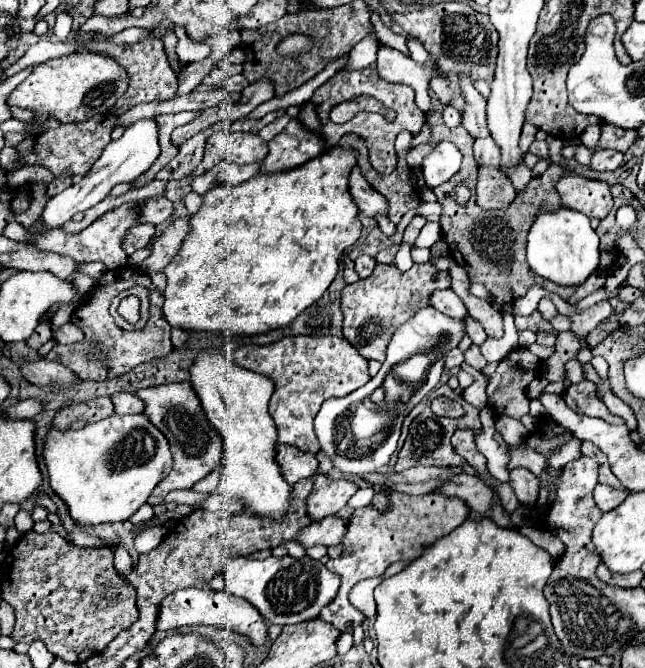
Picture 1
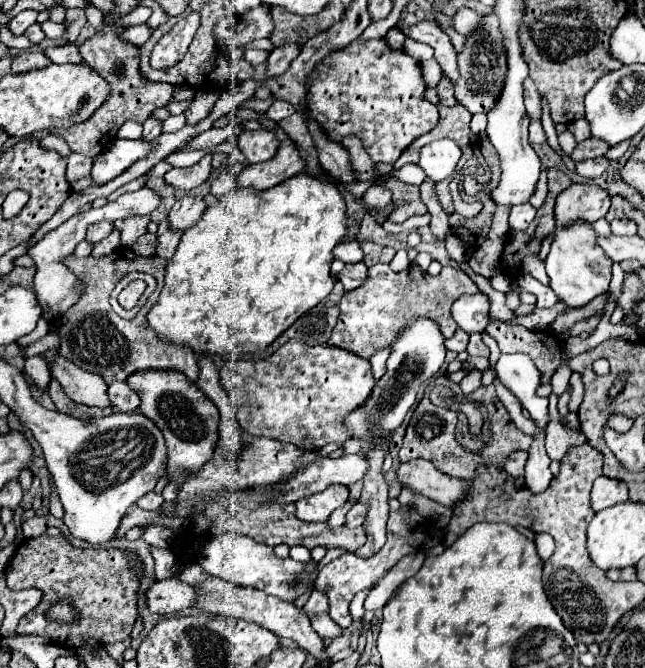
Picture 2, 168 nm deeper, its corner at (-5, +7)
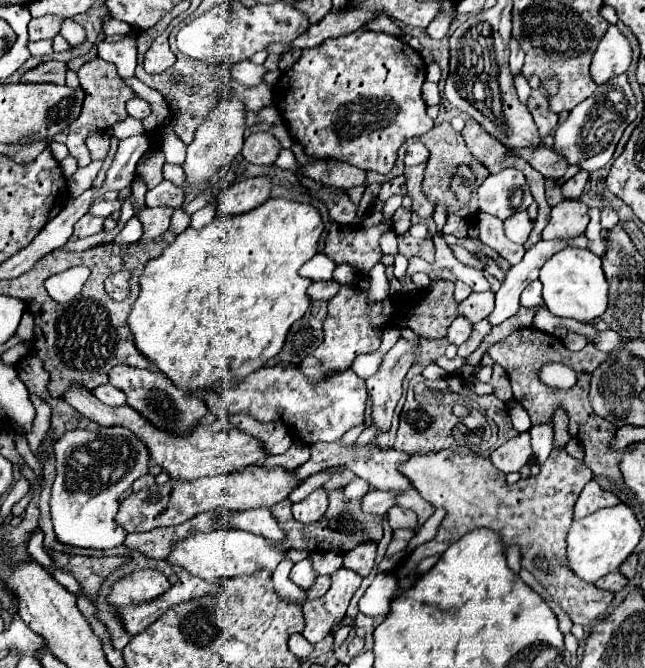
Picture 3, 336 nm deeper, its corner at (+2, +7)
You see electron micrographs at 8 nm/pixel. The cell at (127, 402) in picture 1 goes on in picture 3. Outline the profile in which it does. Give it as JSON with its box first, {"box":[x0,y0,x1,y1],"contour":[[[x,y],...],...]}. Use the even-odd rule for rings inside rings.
{"box":[91,383,125,407],"contour":[[[105,383],[105,385],[99,385],[91,391],[101,403],[105,405],[111,405],[111,407],[119,407],[119,405],[125,405],[125,393],[119,391],[117,387]]]}

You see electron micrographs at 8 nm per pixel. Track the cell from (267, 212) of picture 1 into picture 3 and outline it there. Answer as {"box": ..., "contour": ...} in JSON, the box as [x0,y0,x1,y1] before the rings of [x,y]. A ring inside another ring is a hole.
{"box":[127,199,323,393],"contour":[[[269,199],[265,201],[261,207],[249,211],[249,213],[243,213],[239,217],[231,217],[231,219],[213,219],[207,227],[195,231],[195,229],[185,229],[181,235],[177,235],[177,239],[157,257],[157,259],[151,259],[141,277],[139,277],[139,295],[131,307],[131,313],[127,317],[129,321],[129,329],[133,333],[133,341],[135,341],[135,347],[167,377],[173,381],[173,385],[177,385],[179,389],[187,389],[189,393],[197,393],[199,389],[213,389],[217,383],[225,385],[227,381],[231,379],[243,379],[247,377],[249,373],[257,371],[259,367],[267,365],[269,359],[273,359],[277,353],[281,353],[283,345],[285,345],[285,339],[287,339],[287,333],[289,333],[289,327],[301,319],[309,307],[309,297],[307,297],[307,287],[311,285],[309,279],[303,279],[299,277],[299,267],[309,261],[315,253],[317,253],[317,241],[323,233],[323,221],[321,221],[321,215],[315,207],[307,205],[307,203],[297,203],[297,201],[287,201],[287,199]]]}

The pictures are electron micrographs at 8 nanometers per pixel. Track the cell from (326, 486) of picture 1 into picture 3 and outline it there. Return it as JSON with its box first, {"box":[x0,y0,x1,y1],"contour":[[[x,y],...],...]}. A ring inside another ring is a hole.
{"box":[293,487,329,523],"contour":[[[319,487],[311,495],[307,495],[303,501],[293,505],[293,517],[299,523],[313,523],[313,519],[319,521],[319,517],[323,517],[323,513],[325,513],[327,505],[329,505],[327,493],[323,487]]]}

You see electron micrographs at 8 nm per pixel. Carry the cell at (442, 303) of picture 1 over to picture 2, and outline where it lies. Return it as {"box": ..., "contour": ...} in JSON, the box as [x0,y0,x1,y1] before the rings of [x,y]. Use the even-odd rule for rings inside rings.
{"box":[452,293,490,333],"contour":[[[484,293],[462,295],[452,305],[452,317],[466,333],[482,333],[488,323],[490,301]]]}

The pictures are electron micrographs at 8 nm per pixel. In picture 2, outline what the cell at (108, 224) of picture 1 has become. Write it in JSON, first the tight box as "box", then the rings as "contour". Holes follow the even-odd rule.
{"box":[86,221,112,245],"contour":[[[108,221],[94,223],[94,225],[90,225],[88,231],[86,231],[86,241],[92,243],[92,245],[96,245],[96,243],[102,241],[104,237],[108,237],[110,233],[112,233],[112,223],[108,223]]]}

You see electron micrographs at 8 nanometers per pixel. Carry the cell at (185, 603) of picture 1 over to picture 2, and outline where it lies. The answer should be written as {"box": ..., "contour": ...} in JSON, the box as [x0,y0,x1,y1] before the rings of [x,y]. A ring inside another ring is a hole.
{"box":[146,577,198,615],"contour":[[[176,577],[154,581],[146,593],[146,605],[152,613],[174,615],[186,609],[192,609],[198,601],[198,589]]]}

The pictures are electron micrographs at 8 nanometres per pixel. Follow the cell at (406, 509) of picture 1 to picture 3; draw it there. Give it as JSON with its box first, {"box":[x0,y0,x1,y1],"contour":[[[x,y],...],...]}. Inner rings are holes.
{"box":[303,567,361,643],"contour":[[[341,567],[331,575],[333,585],[321,599],[307,599],[303,603],[305,631],[303,637],[309,643],[317,643],[329,635],[333,627],[341,623],[353,593],[359,589],[361,579],[355,571]]]}

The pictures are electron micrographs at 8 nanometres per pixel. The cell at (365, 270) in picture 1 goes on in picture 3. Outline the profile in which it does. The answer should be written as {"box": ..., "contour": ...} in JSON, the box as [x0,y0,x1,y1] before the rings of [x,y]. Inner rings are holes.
{"box":[307,281,339,301],"contour":[[[325,281],[325,283],[313,283],[311,289],[307,289],[307,297],[311,297],[311,301],[329,301],[335,293],[339,291],[339,283],[335,281]]]}

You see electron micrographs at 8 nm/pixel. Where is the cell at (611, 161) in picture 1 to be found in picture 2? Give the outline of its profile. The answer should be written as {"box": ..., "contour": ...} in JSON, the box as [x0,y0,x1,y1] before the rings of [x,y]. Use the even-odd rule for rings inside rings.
{"box":[574,157,610,177],"contour":[[[594,157],[590,161],[580,161],[580,163],[574,163],[576,165],[576,173],[580,173],[582,177],[598,177],[602,175],[608,167],[610,167],[610,159],[606,157]]]}

